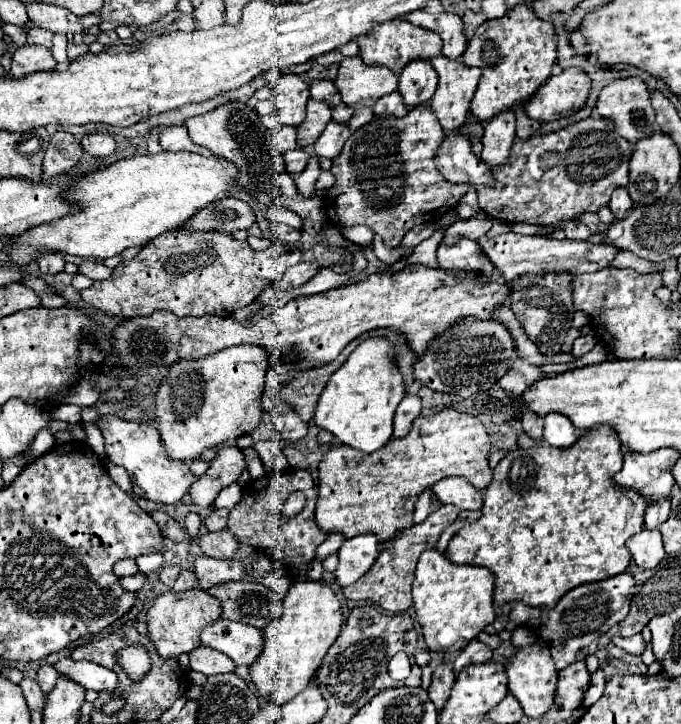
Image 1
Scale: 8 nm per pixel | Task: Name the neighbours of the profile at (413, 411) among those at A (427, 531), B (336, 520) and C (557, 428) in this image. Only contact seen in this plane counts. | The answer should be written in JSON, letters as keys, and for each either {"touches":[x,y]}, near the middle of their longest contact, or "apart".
{"A":"apart","B":{"touches":[410,429]},"C":"apart"}

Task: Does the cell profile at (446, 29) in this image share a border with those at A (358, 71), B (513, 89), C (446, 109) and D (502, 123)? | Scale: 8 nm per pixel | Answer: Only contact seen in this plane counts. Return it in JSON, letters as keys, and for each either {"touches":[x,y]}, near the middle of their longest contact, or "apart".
{"A":"apart","B":{"touches":[465,49]},"C":{"touches":[450,57]},"D":"apart"}

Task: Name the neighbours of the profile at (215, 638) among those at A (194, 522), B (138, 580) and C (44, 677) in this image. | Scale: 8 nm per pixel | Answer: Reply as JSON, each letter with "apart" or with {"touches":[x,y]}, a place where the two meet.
{"A":"apart","B":"apart","C":"apart"}

